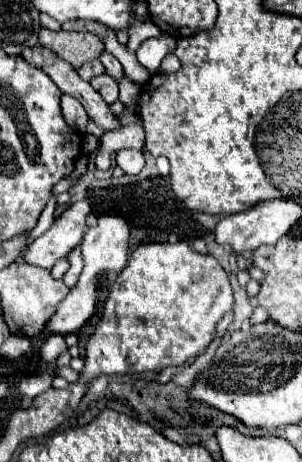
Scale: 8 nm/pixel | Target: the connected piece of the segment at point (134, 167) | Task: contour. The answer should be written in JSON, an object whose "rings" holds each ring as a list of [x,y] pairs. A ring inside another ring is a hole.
{"rings":[[[118,150],[116,164],[124,170],[124,174],[138,174],[144,168],[144,154],[140,150]]]}

